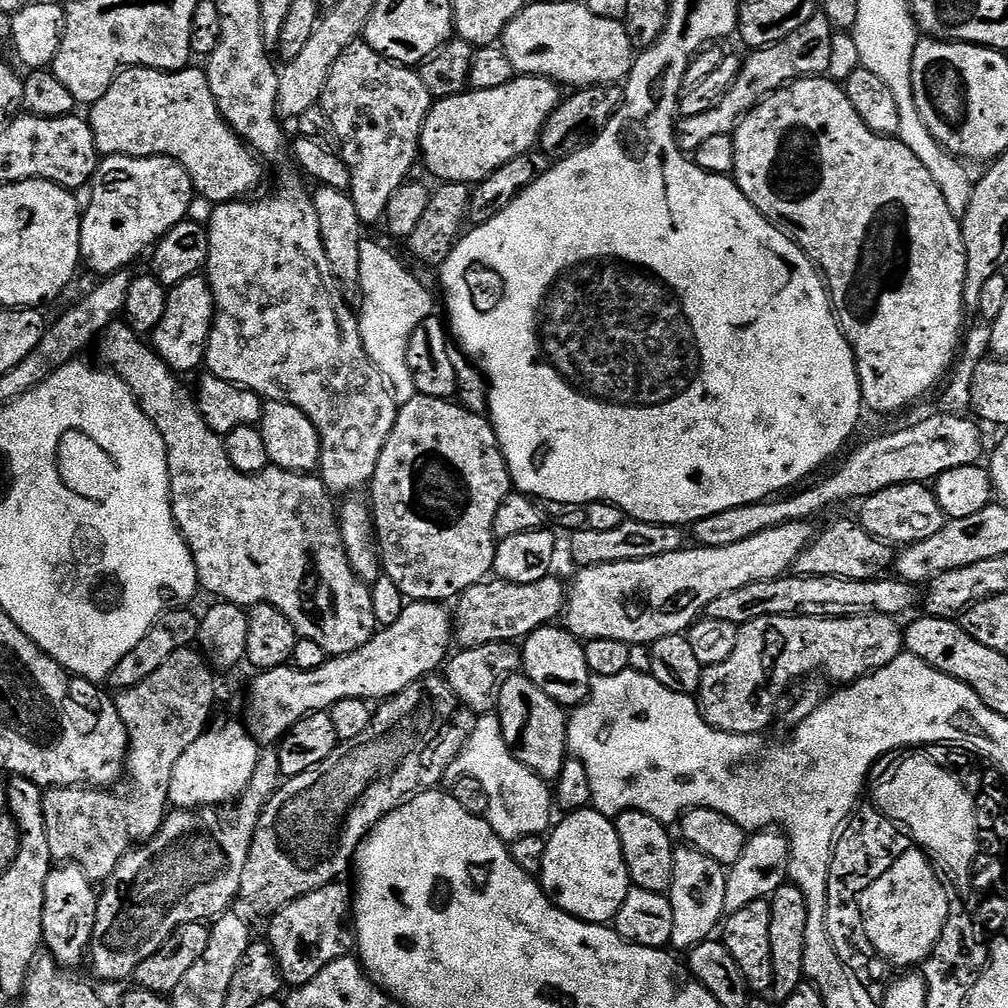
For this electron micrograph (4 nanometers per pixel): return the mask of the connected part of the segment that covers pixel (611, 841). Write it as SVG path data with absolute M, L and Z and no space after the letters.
M591 806L569 812L563 819L564 821L546 836L546 858L542 858L542 870L538 874L544 893L554 901L557 908L578 917L579 920L585 920L587 924L611 925L618 910L622 910L622 902L626 902L629 888L633 887L615 823Z

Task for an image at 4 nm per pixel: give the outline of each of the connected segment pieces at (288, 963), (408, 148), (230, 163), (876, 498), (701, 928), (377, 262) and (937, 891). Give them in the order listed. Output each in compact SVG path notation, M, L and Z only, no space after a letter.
M344 882L327 884L310 894L302 894L294 902L271 913L266 942L274 950L280 979L289 989L306 986L330 962L349 955L356 948L354 927L354 892Z
M367 42L352 44L334 62L319 107L326 110L335 139L340 139L338 151L350 170L350 195L361 224L381 223L388 203L413 175L412 167L420 156L422 126L433 103L415 67L387 60Z
M189 66L182 69L181 72L164 72L160 68L125 68L117 72L116 77L112 79L110 90L106 90L106 94L102 94L102 98L98 98L98 102L91 105L89 112L92 113L87 113L86 119L94 130L94 138L96 139L96 145L98 146L101 157L168 156L170 159L178 161L182 167L191 174L193 189L195 189L199 195L205 196L214 206L218 204L228 204L231 200L251 197L253 193L255 193L252 191L264 180L265 161L261 159L257 153L253 152L247 144L243 143L241 138L232 131L231 125L224 120L224 115L220 113L220 108L216 105L214 94L210 90L208 73L203 67L195 68L195 66Z
M899 484L873 496L864 497L858 519L870 535L893 546L917 544L938 534L946 522L935 491L928 484Z
M680 846L674 854L674 878L672 889L666 893L674 910L674 934L671 947L690 950L695 944L701 944L721 927L725 919L726 882L728 873L725 865L714 862L697 848Z
M366 238L360 243L360 249L362 274L358 319L362 342L366 346L366 354L370 354L370 358L375 360L378 370L392 387L397 401L405 404L418 394L408 361L410 334L418 330L426 317L433 315L432 296L428 293L427 286L390 249L383 248L378 241Z
M905 849L892 866L887 867L871 885L864 888L859 894L859 906L863 916L863 925L867 934L867 941L871 949L879 957L899 965L912 967L925 963L931 954L933 940L942 934L942 927L949 916L951 895L938 878L935 865L930 861L928 854L921 849Z

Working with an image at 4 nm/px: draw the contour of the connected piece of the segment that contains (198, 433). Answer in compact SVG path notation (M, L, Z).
M115 322L103 331L98 340L99 344L101 360L99 360L99 363L105 369L123 376L125 382L132 387L132 392L136 399L139 400L144 413L156 423L157 430L164 435L164 441L168 447L172 509L176 515L176 524L180 528L181 534L184 535L184 541L188 543L188 549L192 551L192 557L196 563L196 578L199 587L203 591L205 588L212 596L220 596L216 598L219 598L221 601L237 606L269 604L278 610L282 610L282 614L286 614L286 618L290 618L290 622L296 627L297 637L318 642L328 652L329 657L350 654L354 650L358 650L366 642L370 642L370 638L376 635L378 631L376 615L374 614L374 602L372 601L372 589L357 576L352 567L351 560L347 554L347 548L344 545L344 535L340 533L337 509L335 507L332 509L334 496L333 493L328 491L328 487L324 485L323 479L316 474L291 472L285 468L277 468L275 466L270 466L253 476L246 472L239 472L234 466L234 462L230 460L230 454L226 452L224 437L217 434L202 418L202 414L196 406L193 393L189 389L188 392L184 389L184 384L180 381L183 379L168 367L167 362L156 353L156 349L152 347L147 339L142 338L141 333L134 331L126 322Z

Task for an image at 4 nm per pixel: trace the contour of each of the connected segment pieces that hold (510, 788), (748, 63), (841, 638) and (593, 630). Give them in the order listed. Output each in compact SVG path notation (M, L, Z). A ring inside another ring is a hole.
M480 716L472 734L460 755L456 758L455 771L462 776L473 776L482 782L486 798L490 798L488 824L506 842L517 840L522 835L520 820L524 824L536 824L540 816L553 811L554 800L550 788L536 773L532 772L513 754L500 729L500 717Z
M817 14L810 18L798 30L786 34L778 42L768 44L764 48L749 51L743 57L738 78L730 86L730 90L706 114L690 114L680 116L676 141L686 154L694 154L702 142L714 138L714 134L732 136L736 125L742 117L754 108L760 101L765 100L772 92L777 92L785 84L794 80L802 80L805 76L824 76L830 66L830 48L833 45L835 31L830 18Z
M869 614L866 616L839 616L838 618L826 618L825 616L763 616L762 618L754 618L750 622L746 622L745 624L739 625L740 633L738 634L738 646L734 646L734 654L730 654L730 658L726 658L726 662L718 662L717 664L709 664L705 667L704 673L702 674L702 682L700 683L700 690L698 693L698 703L700 706L701 714L714 725L718 730L722 730L723 732L733 732L734 734L738 734L739 736L754 736L760 733L763 733L765 730L763 728L768 728L772 724L772 719L776 716L776 711L780 708L780 699L783 698L784 695L788 692L788 687L791 686L795 680L803 681L805 678L803 676L808 676L811 672L825 672L826 675L829 676L832 680L837 680L835 683L840 686L847 686L852 683L854 680L860 680L864 676L867 676L869 672L876 672L879 668L884 668L890 662L894 662L900 655L905 651L904 647L904 628L901 621L897 619L895 616L877 616L875 614Z
M803 520L786 522L782 526L762 530L762 534L754 534L754 538L746 538L746 542L734 542L734 546L721 548L685 546L679 552L662 554L658 558L623 560L581 567L576 581L570 584L566 592L567 631L584 642L608 637L631 645L645 646L651 646L658 638L687 633L688 629L701 619L702 613L708 609L710 602L714 602L714 598L722 598L722 594L730 594L730 590L750 586L750 582L773 580L785 575L798 558L798 554L806 550L809 540L814 535L812 526L811 523Z

